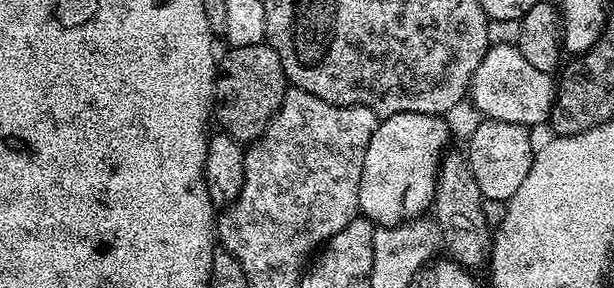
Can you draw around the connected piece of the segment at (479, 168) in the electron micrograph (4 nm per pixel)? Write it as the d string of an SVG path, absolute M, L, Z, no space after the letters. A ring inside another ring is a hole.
M481 120L481 125L468 137L466 156L470 171L474 171L474 179L478 179L480 194L493 197L497 203L506 203L522 187L522 179L530 175L530 167L534 156L534 144L529 126L518 123L502 123L501 121Z

